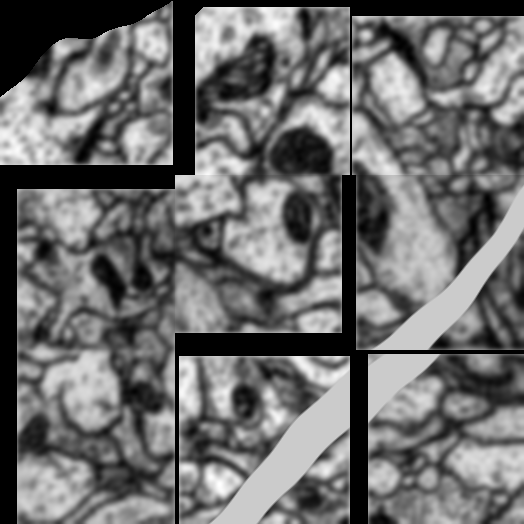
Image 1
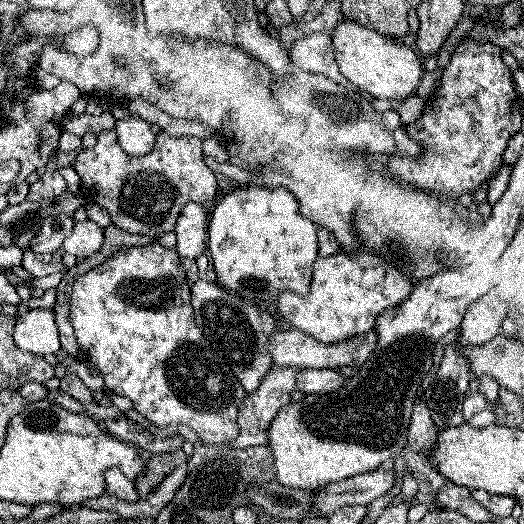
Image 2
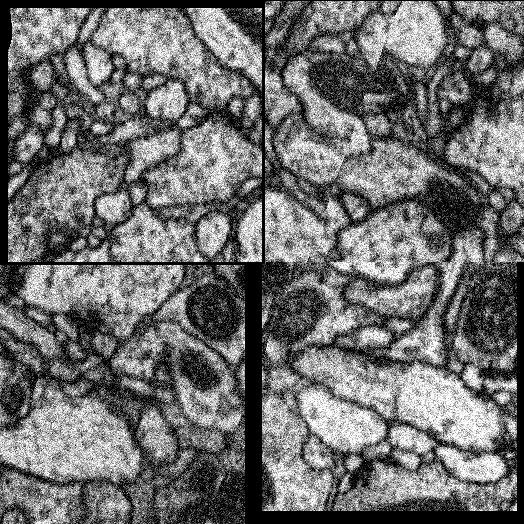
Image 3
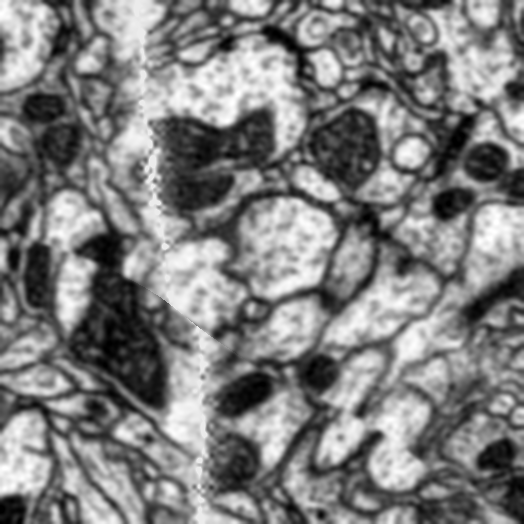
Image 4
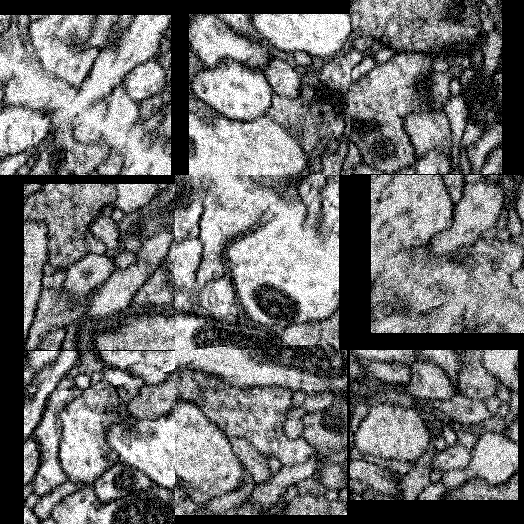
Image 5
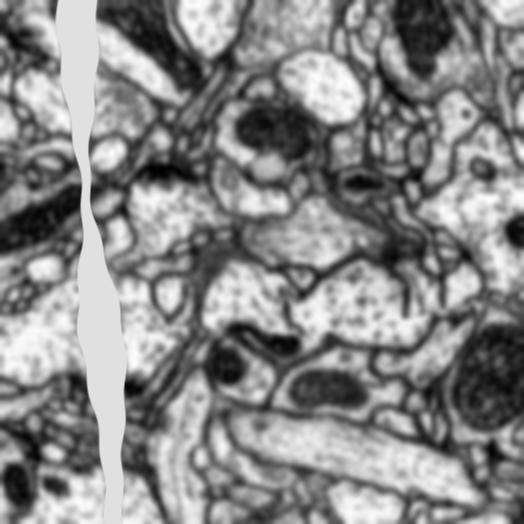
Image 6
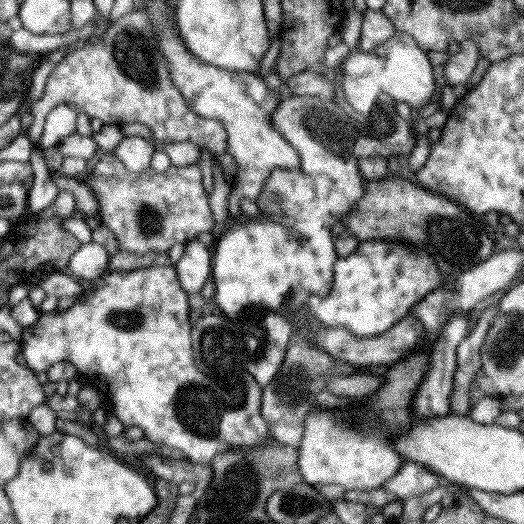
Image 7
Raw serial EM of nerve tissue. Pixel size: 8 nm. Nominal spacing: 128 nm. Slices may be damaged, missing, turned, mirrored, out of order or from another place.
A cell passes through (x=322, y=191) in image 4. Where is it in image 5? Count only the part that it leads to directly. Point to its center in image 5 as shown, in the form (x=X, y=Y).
(x=183, y=259)

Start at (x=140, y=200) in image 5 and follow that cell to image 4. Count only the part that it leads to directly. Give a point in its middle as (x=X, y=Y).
(x=328, y=70)

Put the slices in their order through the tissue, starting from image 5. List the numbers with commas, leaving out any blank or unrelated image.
5, 1, 6, 3, 7, 2, 4

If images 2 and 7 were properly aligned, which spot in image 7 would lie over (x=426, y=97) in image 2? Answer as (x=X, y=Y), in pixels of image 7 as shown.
(x=460, y=110)

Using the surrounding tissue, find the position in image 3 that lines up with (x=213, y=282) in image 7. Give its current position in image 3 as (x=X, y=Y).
(x=233, y=241)

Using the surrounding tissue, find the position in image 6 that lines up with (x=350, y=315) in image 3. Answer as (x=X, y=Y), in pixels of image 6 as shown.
(x=353, y=395)

